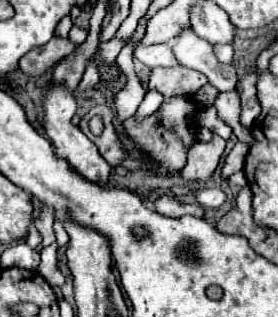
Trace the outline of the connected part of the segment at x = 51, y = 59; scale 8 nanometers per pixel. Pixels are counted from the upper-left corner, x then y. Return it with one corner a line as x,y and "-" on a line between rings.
53,37
47,45
29,51
25,57
21,57
19,61
19,69
27,75
27,77
43,77
49,69
53,69
61,59
65,59
67,55
75,53
77,45
69,43
69,39
59,39

